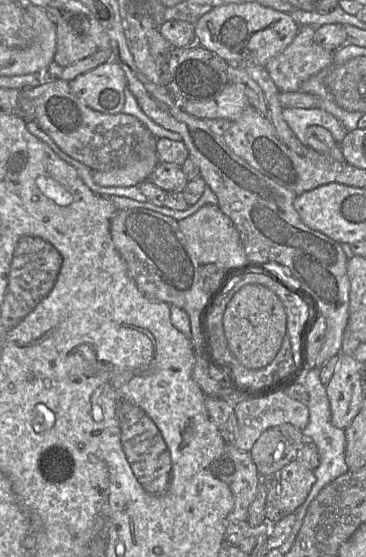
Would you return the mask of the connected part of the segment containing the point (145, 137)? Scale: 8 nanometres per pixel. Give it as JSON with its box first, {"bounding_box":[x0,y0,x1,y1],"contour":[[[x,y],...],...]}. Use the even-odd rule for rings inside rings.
{"bounding_box":[23,78,158,171],"contour":[[[58,78],[44,80],[39,86],[23,90],[23,96],[26,101],[30,101],[30,106],[35,112],[35,121],[39,127],[68,156],[88,166],[93,171],[110,171],[122,168],[131,162],[144,160],[150,154],[157,154],[158,138],[139,119],[123,112],[105,114],[90,108],[73,94],[68,81]]]}

